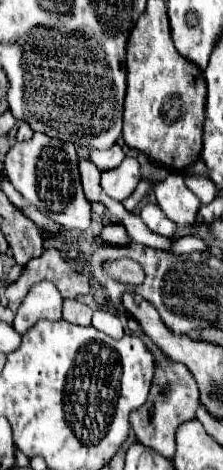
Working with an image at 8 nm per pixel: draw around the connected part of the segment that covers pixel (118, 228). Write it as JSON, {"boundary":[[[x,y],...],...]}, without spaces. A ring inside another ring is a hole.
{"boundary":[[[109,224],[109,226],[104,227],[101,236],[103,236],[105,244],[123,246],[127,240],[127,230],[123,224]]]}

